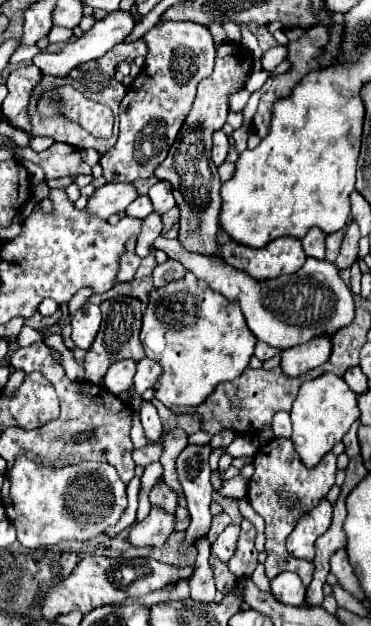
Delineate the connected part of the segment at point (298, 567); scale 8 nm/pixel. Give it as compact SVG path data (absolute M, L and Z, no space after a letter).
M271 439L265 443L255 459L255 473L249 481L249 491L247 491L247 501L255 509L257 515L265 519L265 553L267 561L265 565L265 575L269 579L277 577L283 571L295 571L303 585L309 587L311 577L313 577L314 564L304 559L297 559L290 555L285 549L285 541L289 533L295 529L297 521L313 511L317 503L329 493L329 489L335 485L335 475L337 475L337 457L333 453L327 453L325 459L313 467L313 471L307 471L307 467L299 461L299 457L293 451L291 439Z

